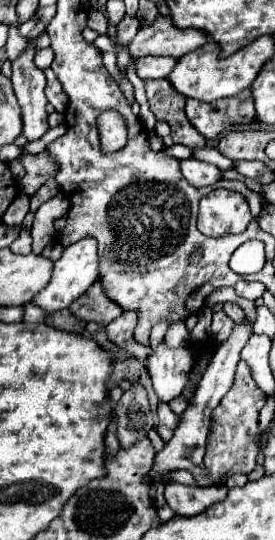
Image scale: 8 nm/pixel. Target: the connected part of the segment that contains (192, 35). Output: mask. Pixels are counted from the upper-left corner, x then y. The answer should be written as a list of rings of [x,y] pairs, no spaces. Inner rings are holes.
[[[159,16],[151,26],[145,26],[137,32],[133,42],[129,44],[129,52],[133,58],[141,58],[141,56],[181,58],[201,48],[207,40],[209,40],[207,32],[199,32],[195,28],[181,30],[175,28],[169,16]]]

